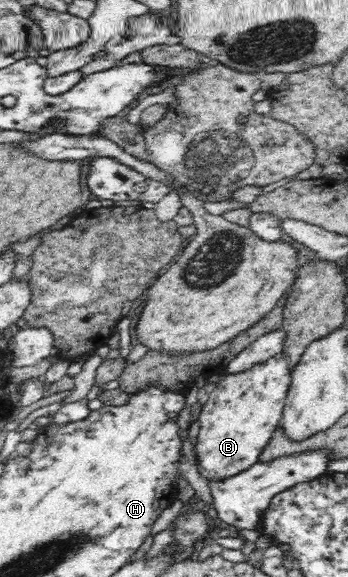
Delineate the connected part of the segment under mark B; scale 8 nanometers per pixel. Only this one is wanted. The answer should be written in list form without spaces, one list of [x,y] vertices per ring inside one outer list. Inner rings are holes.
[[[278,353],[276,357],[268,359],[266,363],[254,365],[254,369],[250,369],[250,371],[244,371],[244,373],[240,373],[240,375],[222,375],[216,389],[214,389],[212,393],[205,397],[204,405],[200,406],[200,411],[198,412],[200,430],[198,431],[198,435],[196,435],[196,443],[194,443],[193,451],[195,452],[195,457],[198,458],[198,467],[200,469],[200,475],[202,478],[208,479],[209,483],[214,483],[214,481],[224,481],[224,479],[234,477],[234,475],[242,473],[242,471],[246,471],[246,469],[250,469],[250,467],[252,467],[254,463],[260,462],[260,457],[264,452],[264,449],[266,449],[266,445],[270,443],[270,439],[272,439],[274,431],[278,429],[278,421],[280,421],[282,410],[287,398],[287,392],[291,383],[291,374],[292,373],[290,371],[290,368],[288,367],[287,359],[283,357],[282,353]]]

